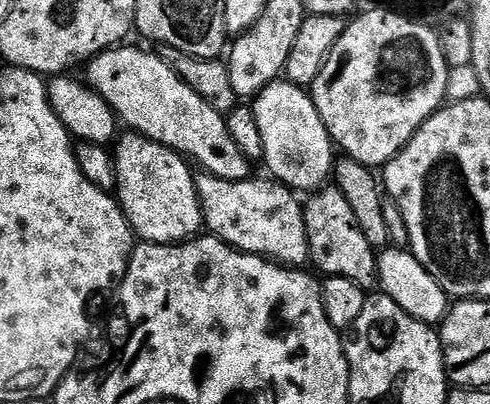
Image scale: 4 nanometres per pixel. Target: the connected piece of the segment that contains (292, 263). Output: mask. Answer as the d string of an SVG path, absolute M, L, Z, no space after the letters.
M203 175L196 180L195 186L199 192L199 206L203 208L203 224L214 236L224 240L234 249L243 253L257 253L276 263L287 267L299 267L308 260L307 228L303 218L303 205L296 194L288 186L274 180L226 181L220 177Z

